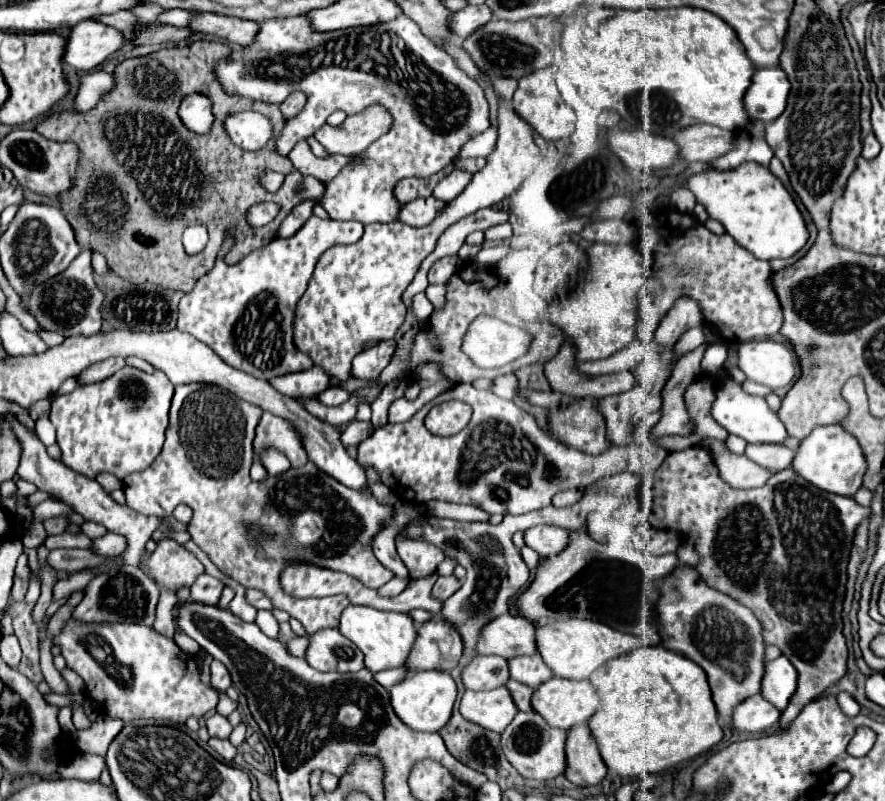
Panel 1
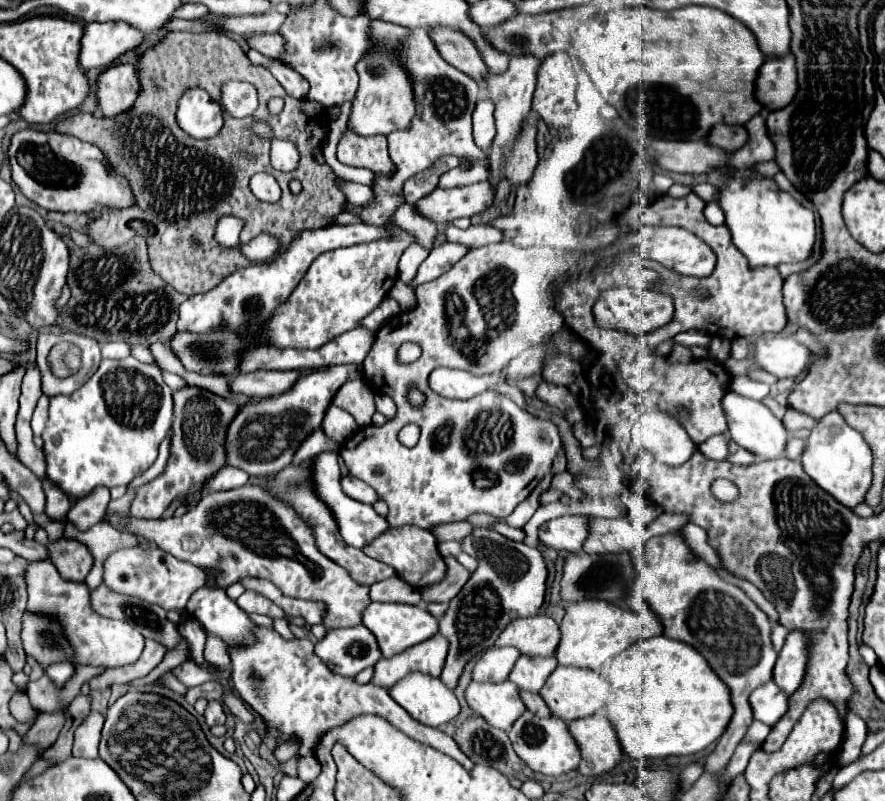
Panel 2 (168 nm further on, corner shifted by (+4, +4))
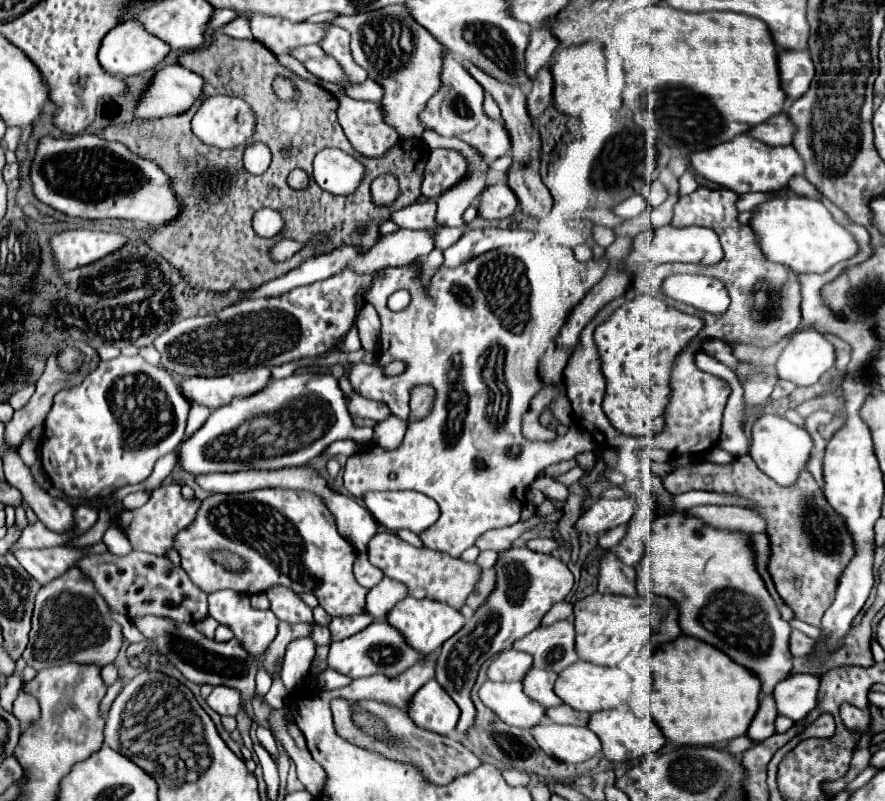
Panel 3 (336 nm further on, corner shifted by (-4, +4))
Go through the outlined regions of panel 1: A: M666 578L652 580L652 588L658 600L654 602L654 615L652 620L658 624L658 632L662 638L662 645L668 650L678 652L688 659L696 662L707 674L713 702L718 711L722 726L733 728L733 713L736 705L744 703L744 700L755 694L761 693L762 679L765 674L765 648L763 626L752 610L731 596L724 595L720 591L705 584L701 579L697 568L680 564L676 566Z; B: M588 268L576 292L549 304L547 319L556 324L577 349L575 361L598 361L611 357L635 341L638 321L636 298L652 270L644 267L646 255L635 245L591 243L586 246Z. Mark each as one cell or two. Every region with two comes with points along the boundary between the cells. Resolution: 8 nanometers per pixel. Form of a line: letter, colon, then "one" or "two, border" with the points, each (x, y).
A: one
B: one

